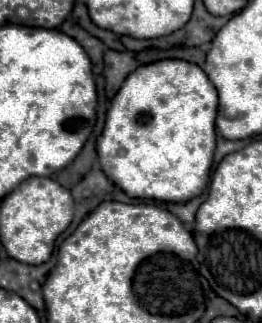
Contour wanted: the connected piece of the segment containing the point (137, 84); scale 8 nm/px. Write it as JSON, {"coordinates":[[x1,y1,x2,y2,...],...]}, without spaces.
{"coordinates":[[162,60,140,66,124,80,106,114,104,136,98,138,98,160,104,174,110,176,114,184,118,184,132,198,188,202,200,196,208,184,216,150,216,110,216,88,200,66,186,60]]}

